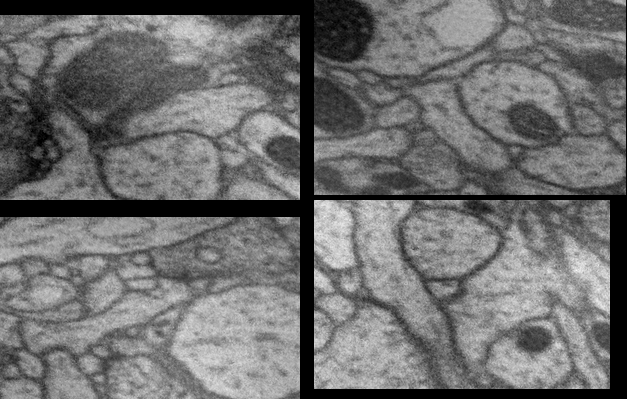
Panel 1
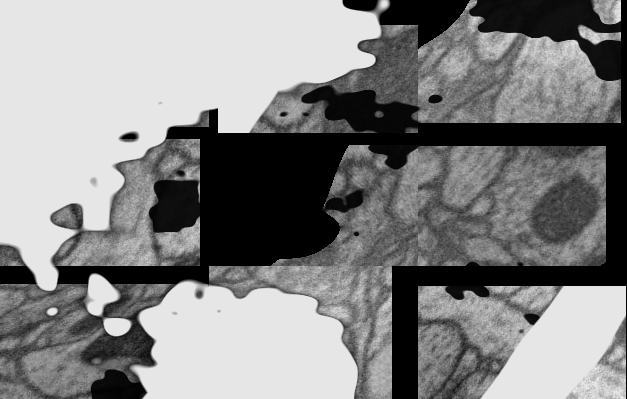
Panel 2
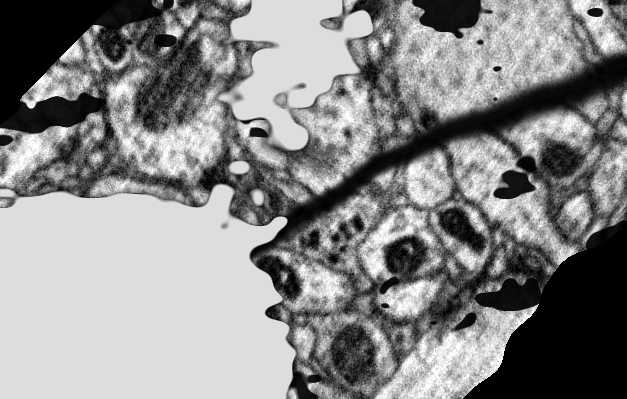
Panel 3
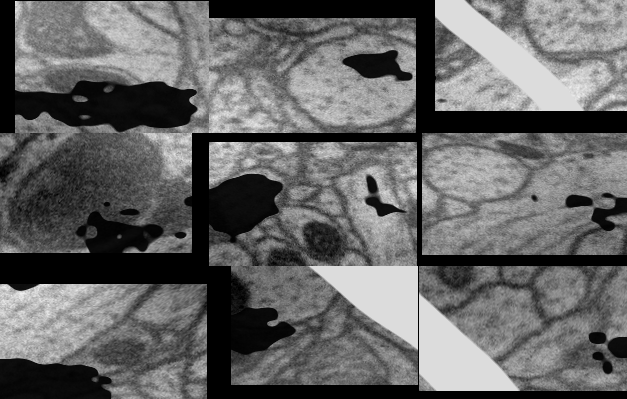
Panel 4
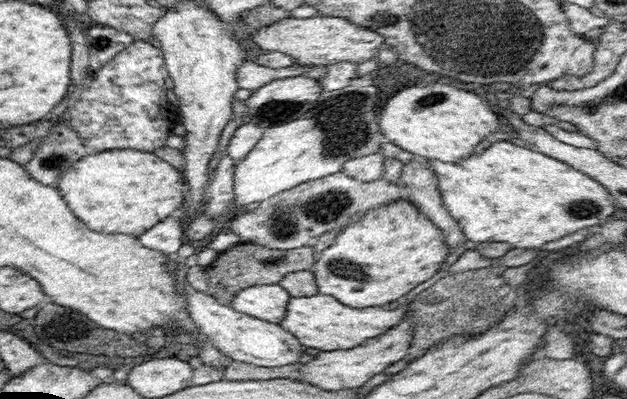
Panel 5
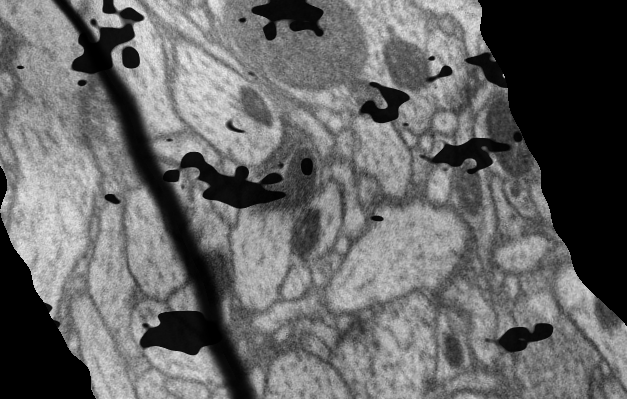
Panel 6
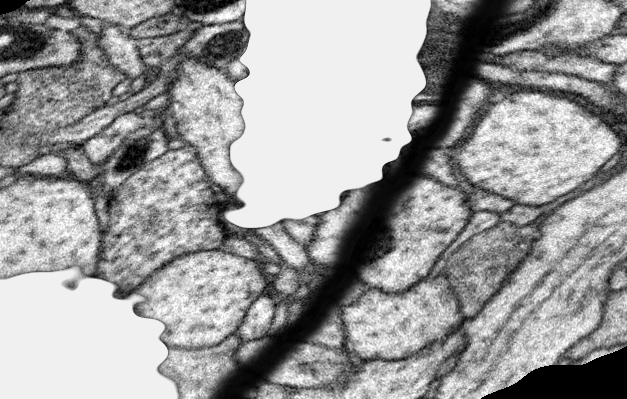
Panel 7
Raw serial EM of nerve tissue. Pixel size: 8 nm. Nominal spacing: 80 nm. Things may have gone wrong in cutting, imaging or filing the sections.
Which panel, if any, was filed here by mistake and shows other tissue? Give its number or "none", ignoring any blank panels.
3

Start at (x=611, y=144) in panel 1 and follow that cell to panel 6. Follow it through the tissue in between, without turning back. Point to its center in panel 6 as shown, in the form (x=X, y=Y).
(x=156, y=259)

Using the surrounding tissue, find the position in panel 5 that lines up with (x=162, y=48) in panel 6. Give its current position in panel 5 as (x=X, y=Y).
(x=507, y=150)

